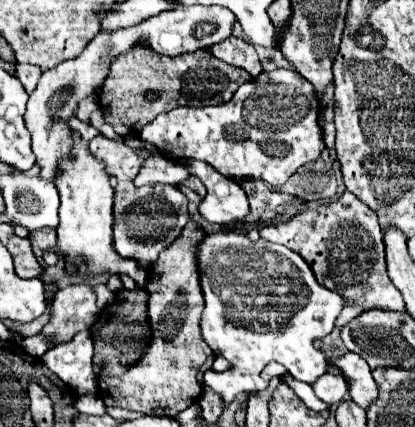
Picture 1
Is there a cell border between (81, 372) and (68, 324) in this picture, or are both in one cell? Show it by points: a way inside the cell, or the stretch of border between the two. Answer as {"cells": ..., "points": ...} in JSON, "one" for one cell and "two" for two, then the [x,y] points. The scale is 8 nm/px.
{"cells":"two","points":[[52,345],[58,345],[64,342],[69,342],[78,332],[90,331]]}

